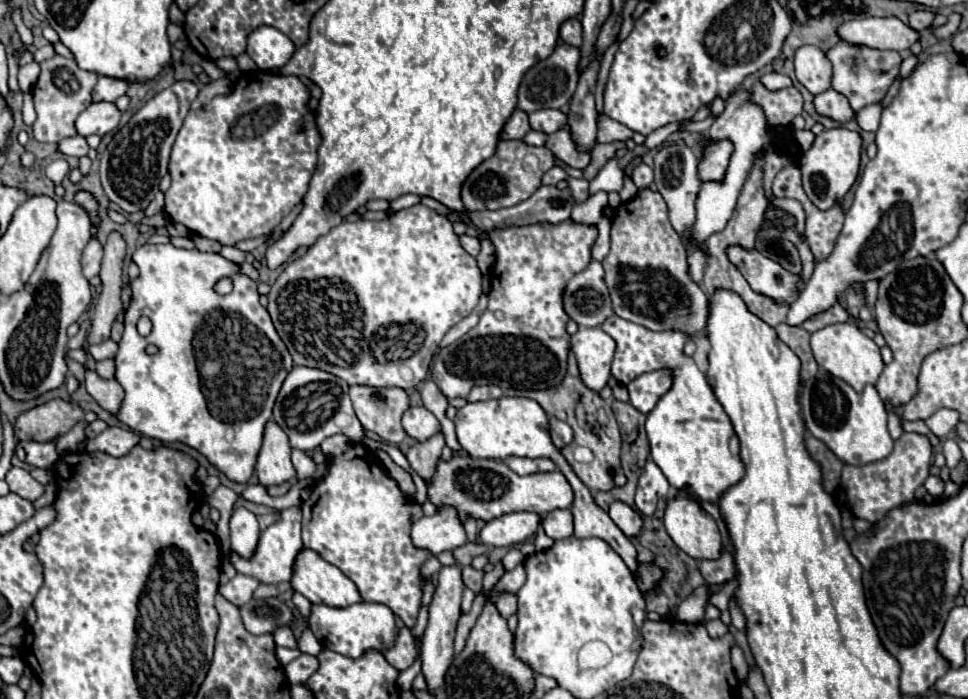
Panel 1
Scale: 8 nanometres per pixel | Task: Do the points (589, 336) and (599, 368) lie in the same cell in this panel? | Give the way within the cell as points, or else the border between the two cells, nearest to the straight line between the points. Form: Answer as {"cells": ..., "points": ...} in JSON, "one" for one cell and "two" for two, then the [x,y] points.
{"cells":"one","points":[[595,355]]}

